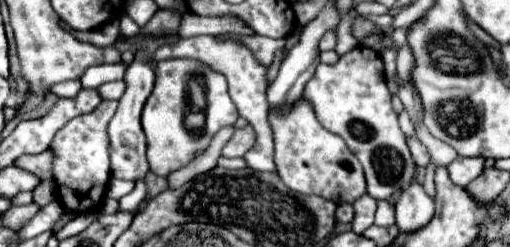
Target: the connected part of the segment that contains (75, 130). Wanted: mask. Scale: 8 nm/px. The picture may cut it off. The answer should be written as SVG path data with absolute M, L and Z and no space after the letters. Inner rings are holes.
M102 101L92 113L78 115L68 125L64 125L50 149L56 153L54 159L54 177L58 183L58 195L64 205L64 215L56 223L54 231L58 231L64 223L68 223L72 217L86 213L90 209L96 209L104 197L106 183L110 179L110 137L108 137L108 123L118 107L118 101ZM76 199L78 207L72 207L72 201Z

